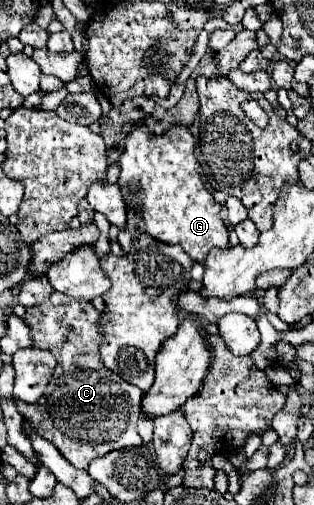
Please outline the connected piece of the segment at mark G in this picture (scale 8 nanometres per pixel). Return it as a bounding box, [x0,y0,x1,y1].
[118,126,228,262]

